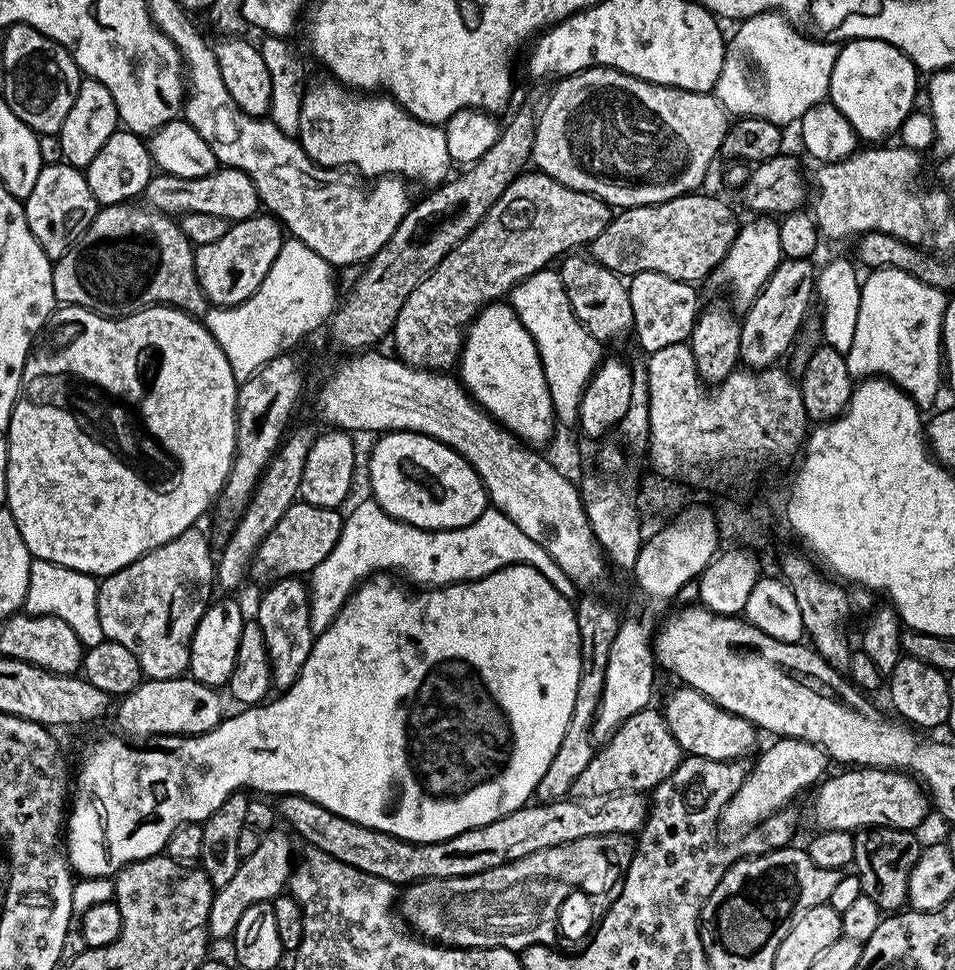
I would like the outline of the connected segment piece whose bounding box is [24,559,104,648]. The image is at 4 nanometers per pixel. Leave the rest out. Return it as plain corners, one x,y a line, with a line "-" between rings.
33,559
24,608
29,615
62,618
78,634
79,640
84,646
89,648
100,645
104,640
101,623
98,621
98,588
97,579
84,572
60,567
57,564
46,562
44,559

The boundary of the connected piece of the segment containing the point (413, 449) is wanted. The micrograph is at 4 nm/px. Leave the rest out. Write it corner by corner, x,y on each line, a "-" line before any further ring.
420,432
381,435
368,460
371,499
388,516
430,530
470,526
489,507
488,492
478,474
450,446

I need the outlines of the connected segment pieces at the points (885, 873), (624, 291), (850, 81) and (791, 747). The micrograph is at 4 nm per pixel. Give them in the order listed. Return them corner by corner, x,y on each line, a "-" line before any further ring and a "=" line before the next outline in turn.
862,828
854,835
854,858
851,867
854,869
854,875
860,880
861,893
874,898
881,913
895,914
908,904
908,879
922,851
922,844
912,836
915,835
903,828
=
588,254
565,255
559,264
558,271
564,288
568,292
570,306
577,318
588,327
588,333
594,339
601,342
620,340
624,335
632,332
634,310
630,310
630,294
627,283
617,272
606,270
606,266
602,266
=
849,40
837,54
828,96
861,141
884,142
887,136
895,137
899,133
906,118
914,111
915,75
912,60
894,45
881,40
=
789,736
776,738
771,742
773,744
757,758
756,765
747,769
742,786
724,807
719,822
723,831
725,828
726,831
737,834
748,832
762,823
766,817
789,807
793,803
792,799
806,788
811,789
825,779
829,771
827,768
828,764
830,765
830,757
823,748
811,744
809,740
795,740

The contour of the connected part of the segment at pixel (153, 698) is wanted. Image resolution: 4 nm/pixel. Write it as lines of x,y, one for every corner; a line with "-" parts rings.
187,675
172,680
145,679
115,705
116,724
121,733
132,738
153,736
197,736
217,728
226,715
221,693

